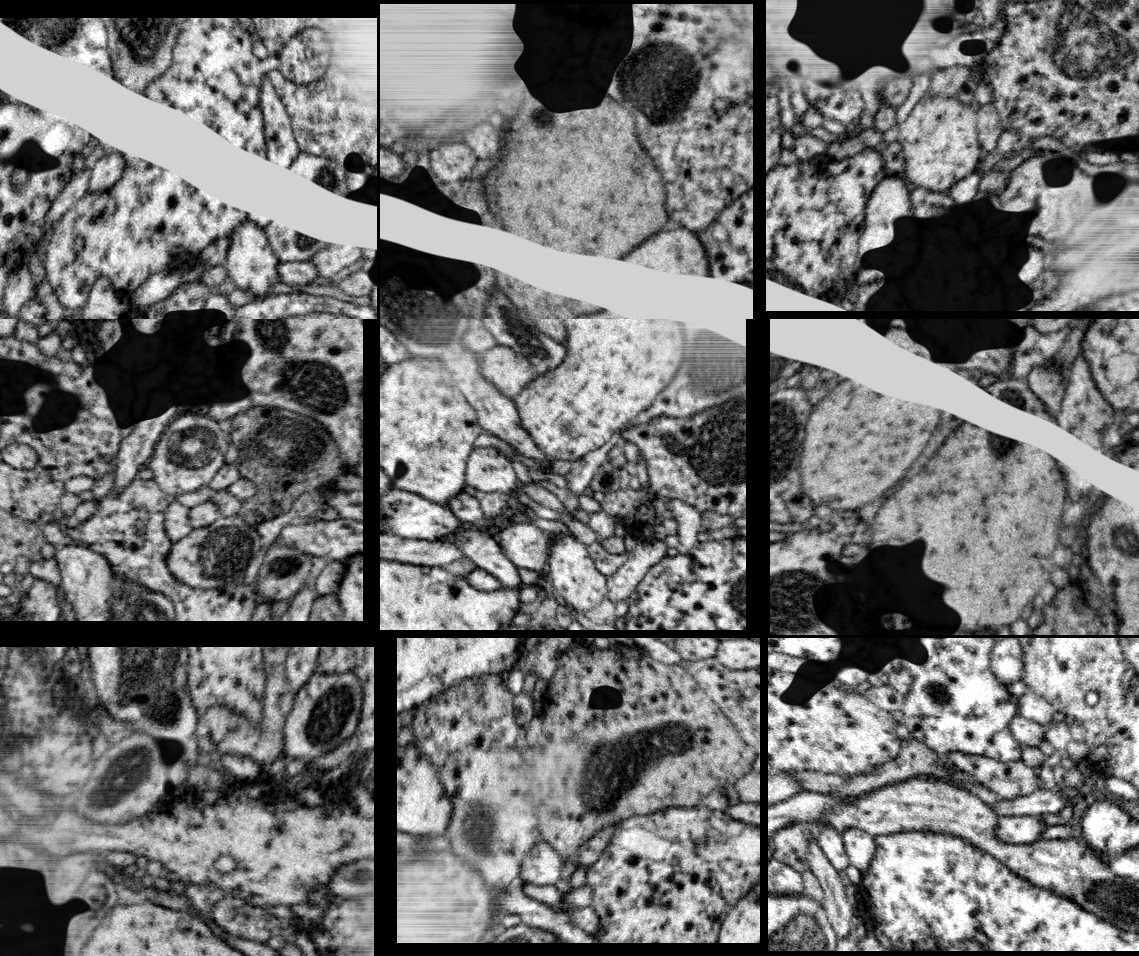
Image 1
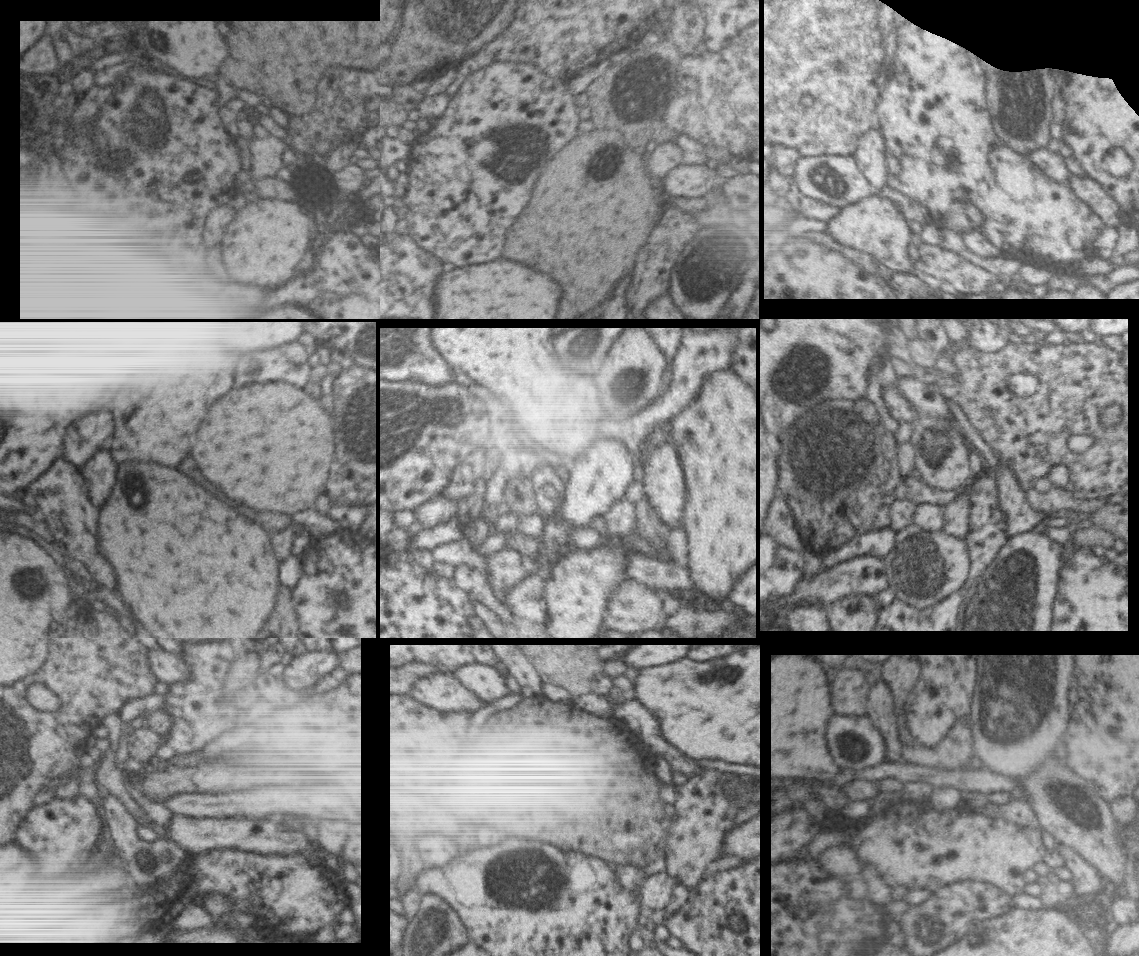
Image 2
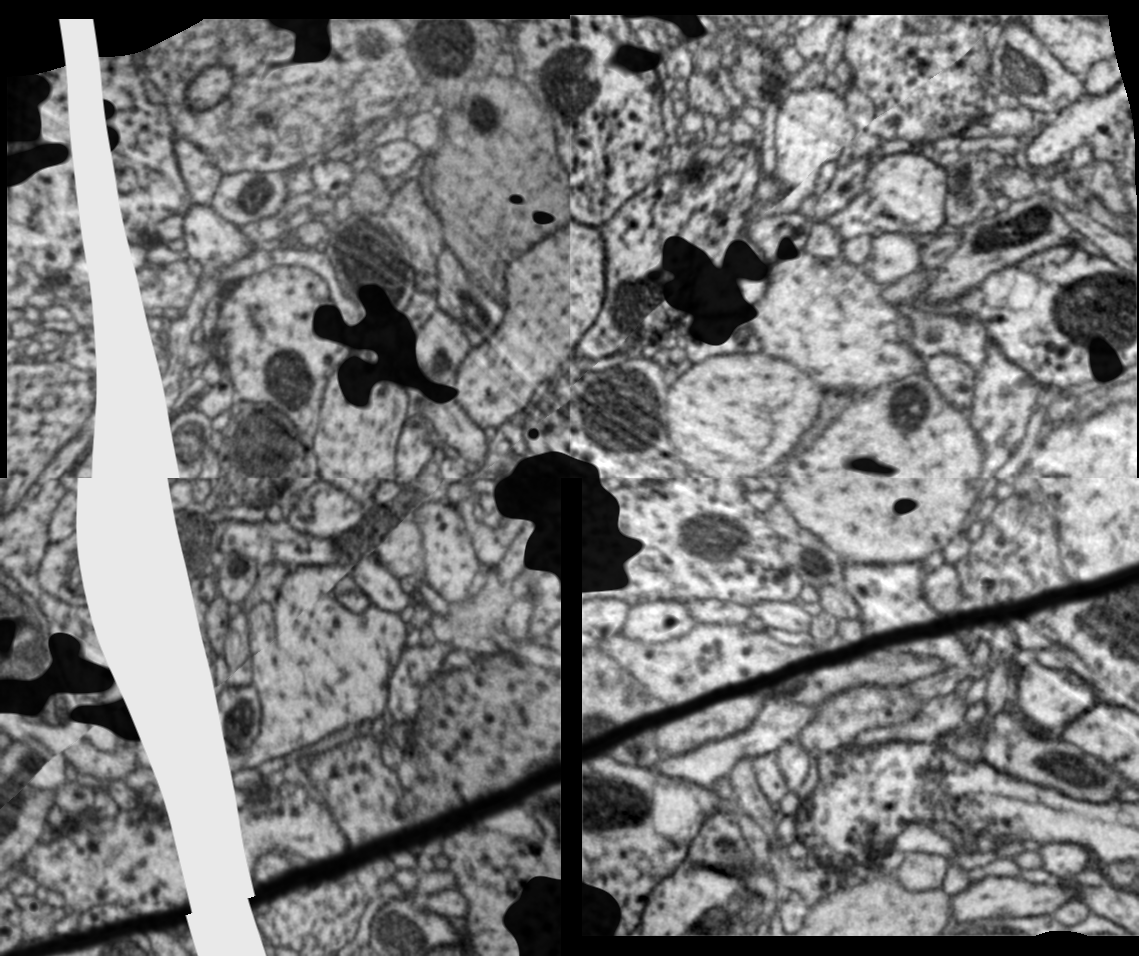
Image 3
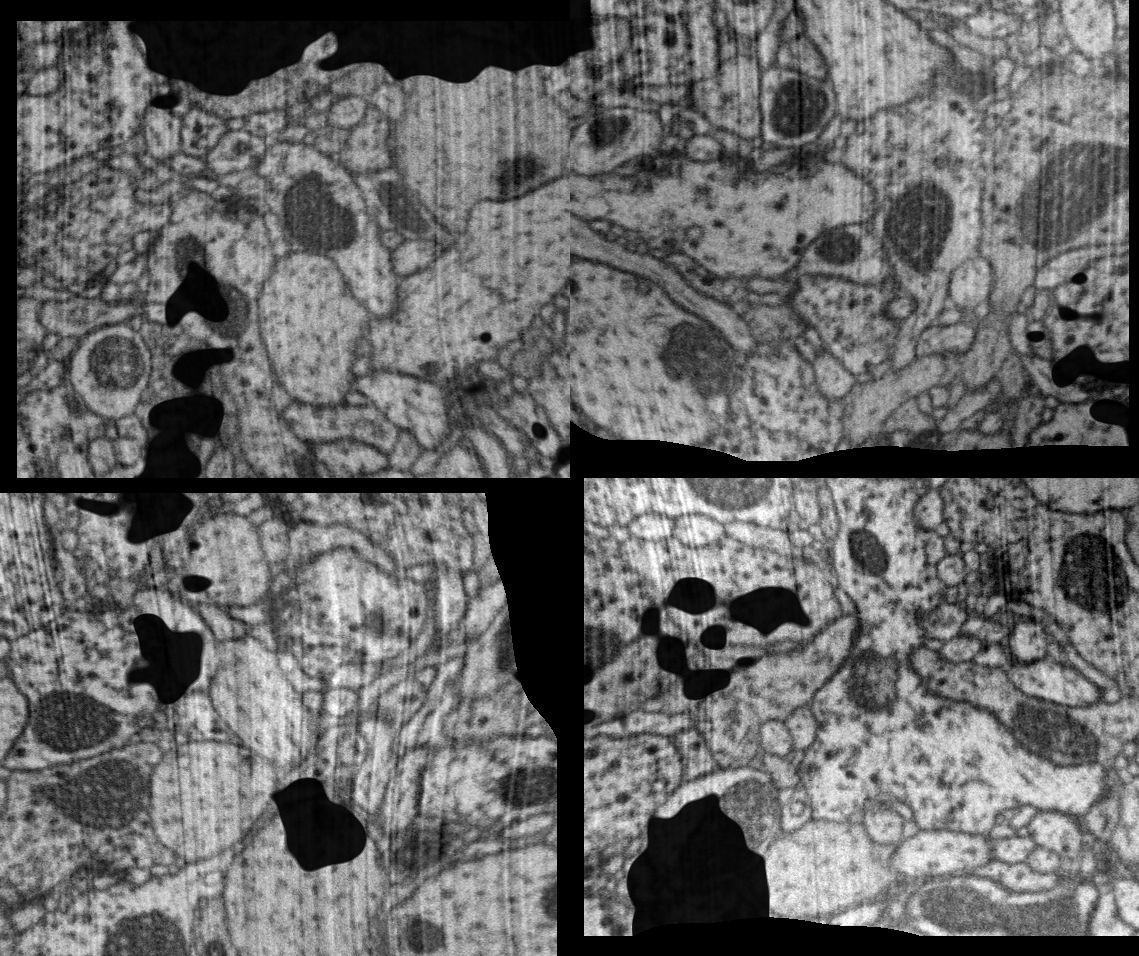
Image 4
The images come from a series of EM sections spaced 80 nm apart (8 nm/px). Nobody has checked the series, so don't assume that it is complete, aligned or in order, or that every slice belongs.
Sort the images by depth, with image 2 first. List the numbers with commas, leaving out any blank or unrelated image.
2, 3, 1, 4

